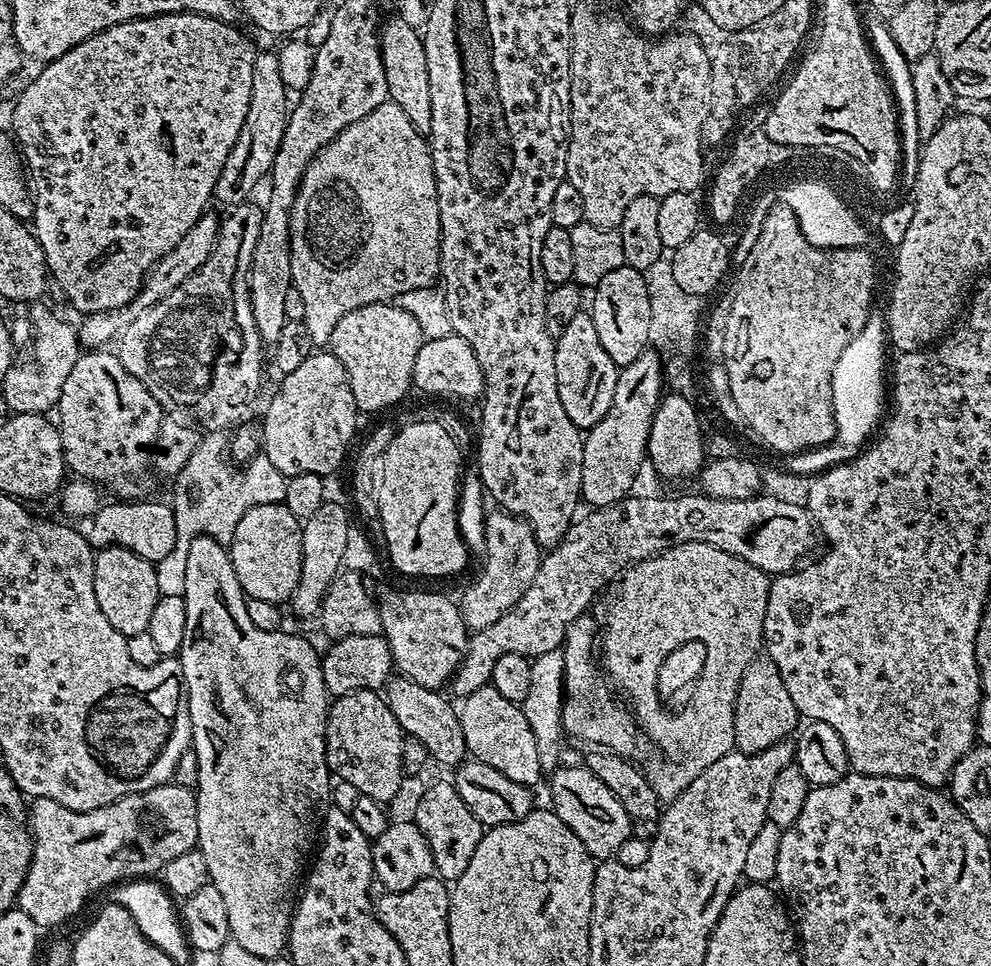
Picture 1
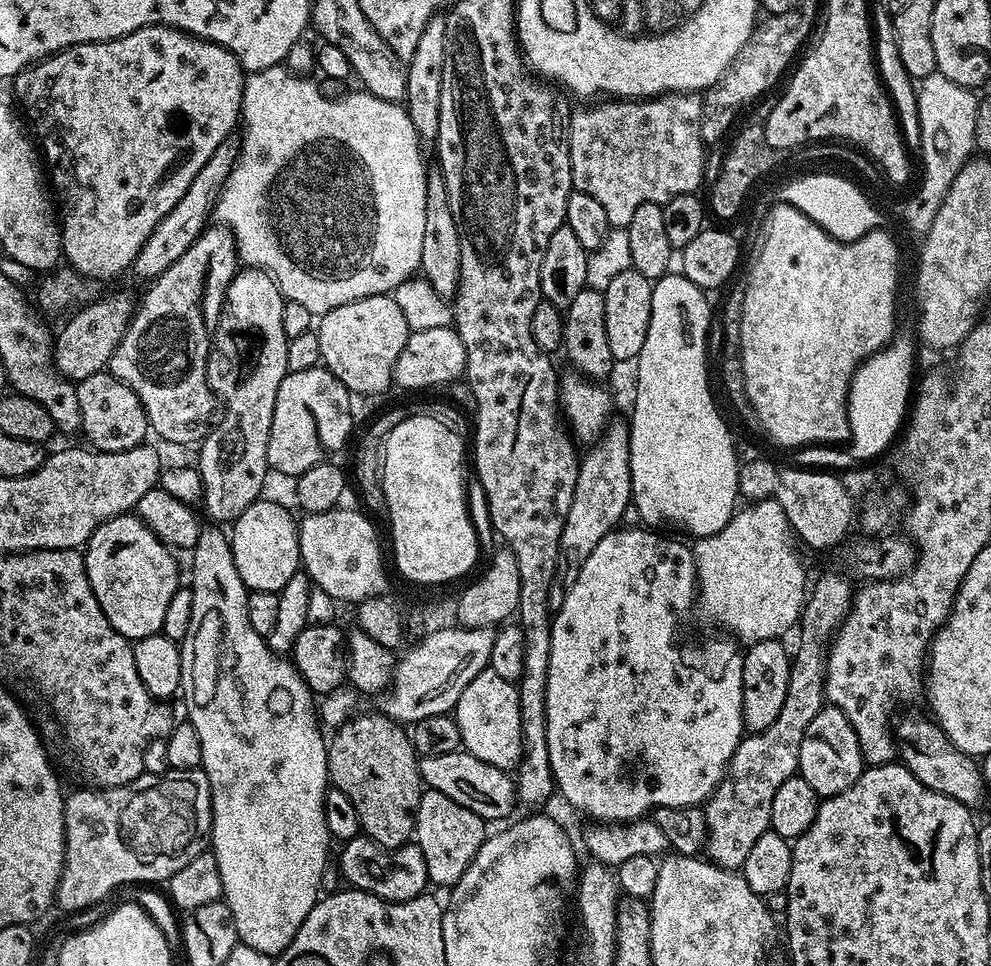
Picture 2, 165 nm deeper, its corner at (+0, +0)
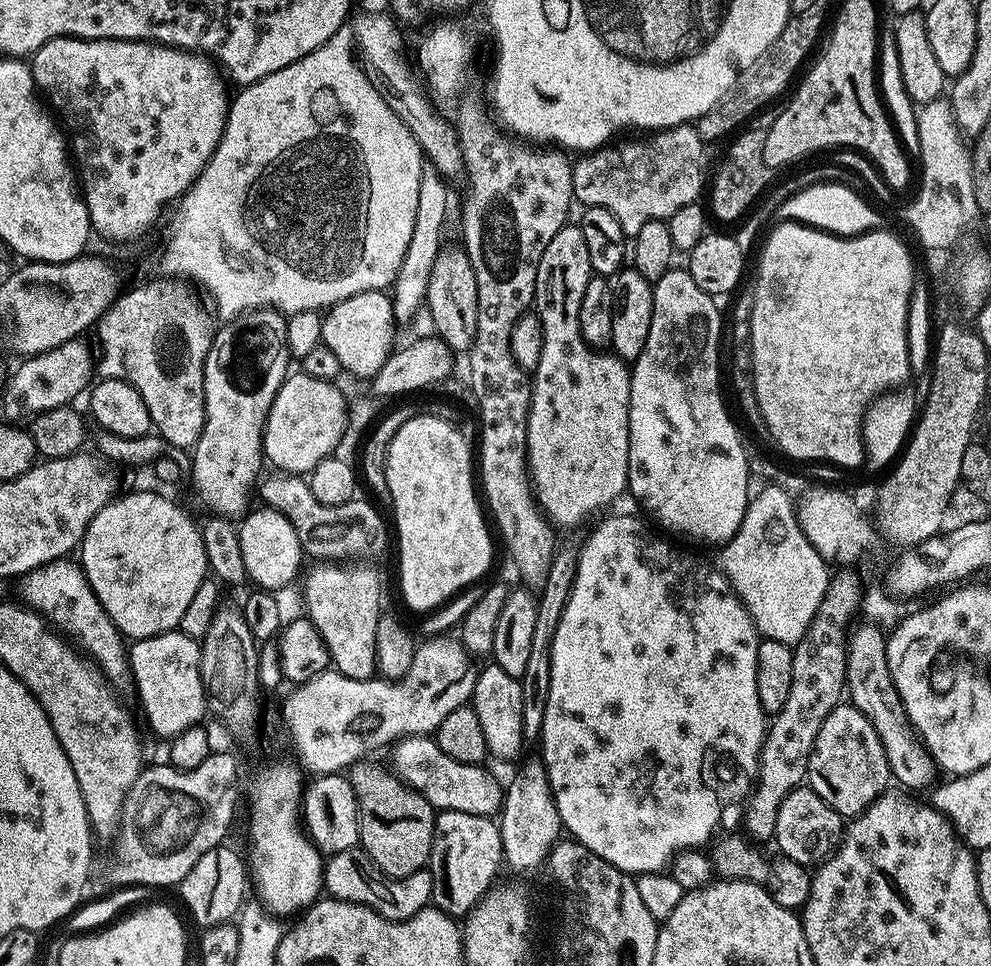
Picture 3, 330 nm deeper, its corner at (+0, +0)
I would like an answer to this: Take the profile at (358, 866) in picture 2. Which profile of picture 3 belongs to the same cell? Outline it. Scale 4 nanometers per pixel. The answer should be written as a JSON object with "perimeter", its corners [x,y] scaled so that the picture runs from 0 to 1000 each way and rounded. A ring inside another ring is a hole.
{"perimeter":[[[362,876],[332,885],[325,902],[325,919],[334,931],[363,936],[390,952],[413,952],[418,946],[422,946],[422,942],[433,939],[436,930],[435,902],[425,901],[408,911],[395,910],[379,900],[375,889]]]}

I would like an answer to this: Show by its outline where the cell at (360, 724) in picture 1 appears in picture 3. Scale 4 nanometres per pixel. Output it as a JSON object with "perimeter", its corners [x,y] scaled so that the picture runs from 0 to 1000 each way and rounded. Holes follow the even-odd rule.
{"perimeter":[[[383,799],[367,803],[358,813],[363,834],[363,873],[381,902],[398,911],[425,902],[435,891],[440,846],[434,829],[403,806],[391,807]]]}

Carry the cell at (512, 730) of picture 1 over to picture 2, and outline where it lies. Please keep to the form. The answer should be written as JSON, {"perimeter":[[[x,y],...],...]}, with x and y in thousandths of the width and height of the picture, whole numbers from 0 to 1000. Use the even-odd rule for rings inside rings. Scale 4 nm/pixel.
{"perimeter":[[[488,692],[474,710],[466,714],[458,734],[458,744],[467,777],[510,797],[520,796],[525,791],[531,778],[531,751],[525,746],[525,714],[518,705],[503,702],[496,692]]]}

